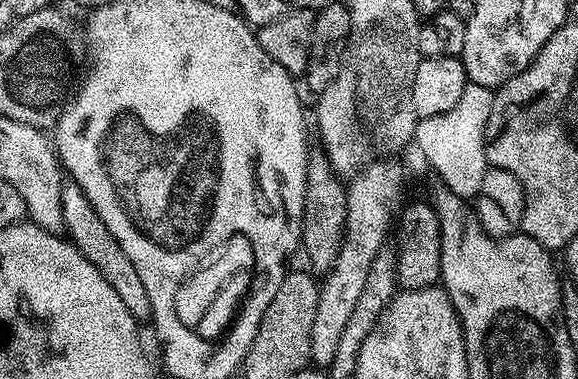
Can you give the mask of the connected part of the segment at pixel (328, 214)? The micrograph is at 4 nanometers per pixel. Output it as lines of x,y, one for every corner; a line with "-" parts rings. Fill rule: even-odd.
322,149
309,152
306,171
306,189
303,191
303,219
300,222
301,250
305,251
313,272
320,275
331,270
338,249
344,239
345,197
347,190
333,170

